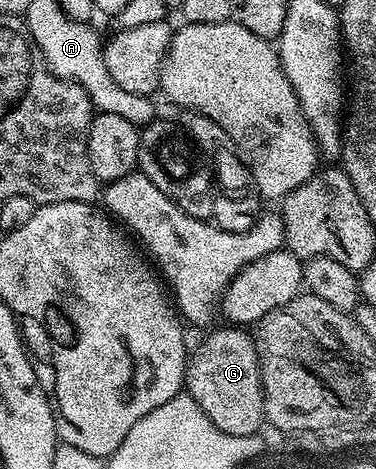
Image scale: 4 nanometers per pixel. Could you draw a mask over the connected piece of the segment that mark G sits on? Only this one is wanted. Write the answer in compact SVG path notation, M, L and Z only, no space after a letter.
M222 325L216 331L208 330L203 340L190 352L187 361L187 374L185 376L185 391L193 401L221 429L230 435L245 437L255 435L259 426L264 426L265 416L263 413L263 386L261 385L261 369L259 368L259 354L255 348L254 338L247 335L242 326Z

